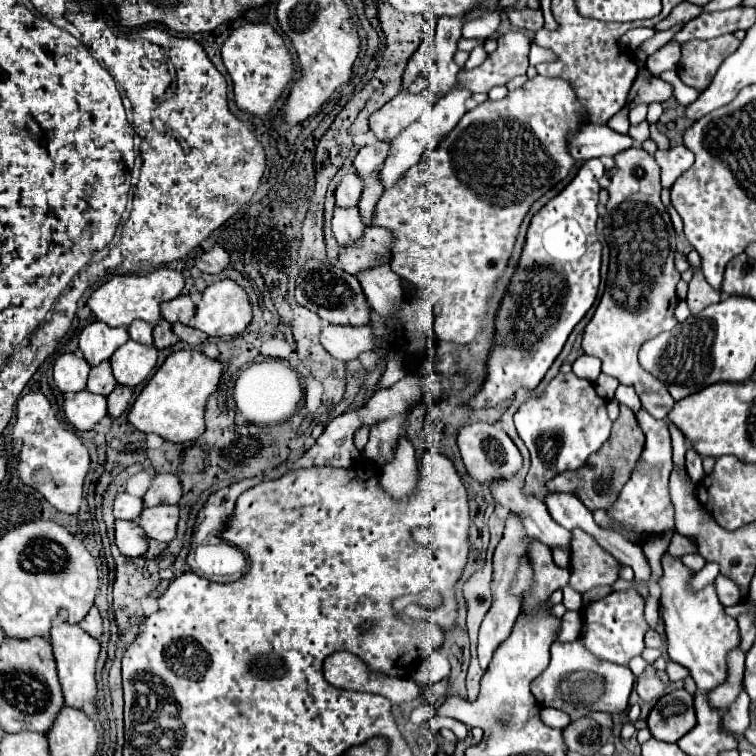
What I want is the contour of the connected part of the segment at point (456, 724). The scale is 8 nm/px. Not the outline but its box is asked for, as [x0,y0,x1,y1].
[441,719,467,741]

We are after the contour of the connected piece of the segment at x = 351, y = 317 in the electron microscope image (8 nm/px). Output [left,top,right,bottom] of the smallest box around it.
[295,261,373,325]

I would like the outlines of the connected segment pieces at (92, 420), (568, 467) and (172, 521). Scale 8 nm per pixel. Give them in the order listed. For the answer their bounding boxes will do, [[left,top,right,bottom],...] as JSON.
[[65,391,107,431],[515,373,611,495],[139,505,179,543]]

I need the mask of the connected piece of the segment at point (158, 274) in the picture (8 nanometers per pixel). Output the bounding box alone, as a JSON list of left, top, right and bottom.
[87,267,183,327]

